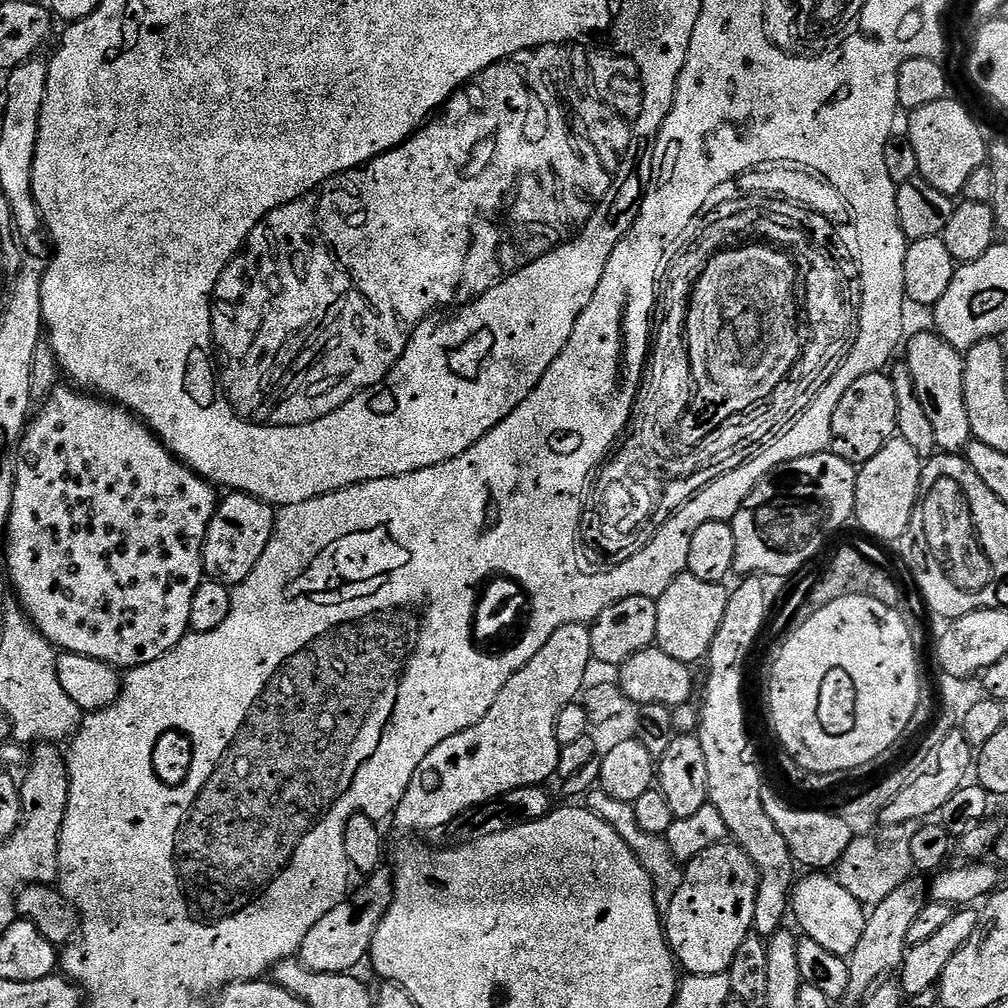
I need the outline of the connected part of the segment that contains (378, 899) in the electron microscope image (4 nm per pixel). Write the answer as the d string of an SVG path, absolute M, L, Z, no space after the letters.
M377 870L367 877L368 885L361 892L353 891L351 895L340 901L330 914L325 914L316 925L306 934L306 942L302 942L298 953L301 964L305 964L315 972L346 972L356 970L360 963L365 963L366 957L372 951L374 934L386 914L386 910L392 905L392 876L384 873L384 870Z

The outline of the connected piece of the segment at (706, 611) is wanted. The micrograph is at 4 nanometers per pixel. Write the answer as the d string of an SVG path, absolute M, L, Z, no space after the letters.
M687 574L677 576L674 582L656 601L658 610L658 630L655 647L662 649L670 658L678 658L678 662L689 666L703 661L714 642L714 634L722 626L722 618L726 618L729 589L723 583L702 582L702 578L694 578Z

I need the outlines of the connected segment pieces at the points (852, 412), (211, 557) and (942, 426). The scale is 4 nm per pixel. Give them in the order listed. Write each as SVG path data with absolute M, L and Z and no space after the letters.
M884 372L862 374L862 378L858 378L850 390L846 390L842 402L838 402L838 410L834 410L830 451L851 464L859 466L866 463L897 435L897 414L898 402L894 398L891 375Z
M229 491L225 496L228 497L217 503L204 539L204 574L207 579L235 586L243 582L254 566L258 566L258 558L262 558L266 546L272 541L277 509L245 492Z
M932 330L920 332L910 340L907 341L906 363L918 394L918 402L922 402L922 410L926 410L926 418L930 418L934 426L937 449L944 454L963 453L968 441L973 439L970 414L966 414L964 401L964 356Z

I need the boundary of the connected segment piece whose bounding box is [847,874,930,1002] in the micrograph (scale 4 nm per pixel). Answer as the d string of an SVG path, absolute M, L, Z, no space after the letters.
M912 874L885 901L873 907L867 913L862 938L858 938L858 946L854 946L852 955L847 957L850 970L847 999L856 1002L863 1001L864 997L877 987L891 974L899 973L900 964L904 960L904 953L909 947L908 934L914 918L930 900L930 884L923 875Z

